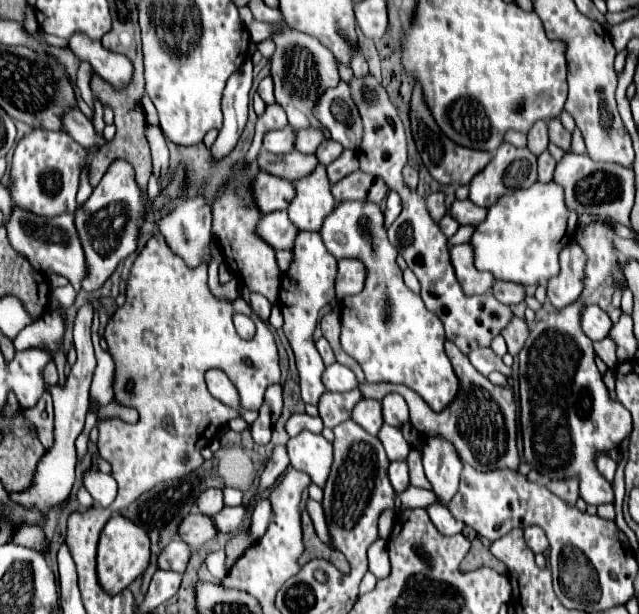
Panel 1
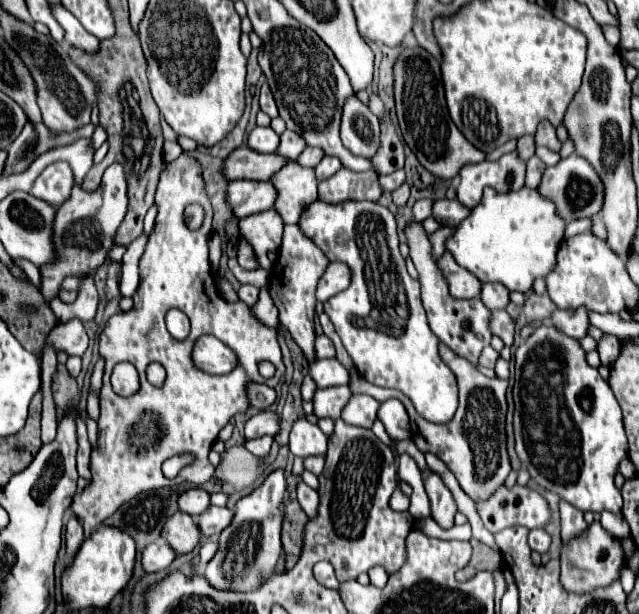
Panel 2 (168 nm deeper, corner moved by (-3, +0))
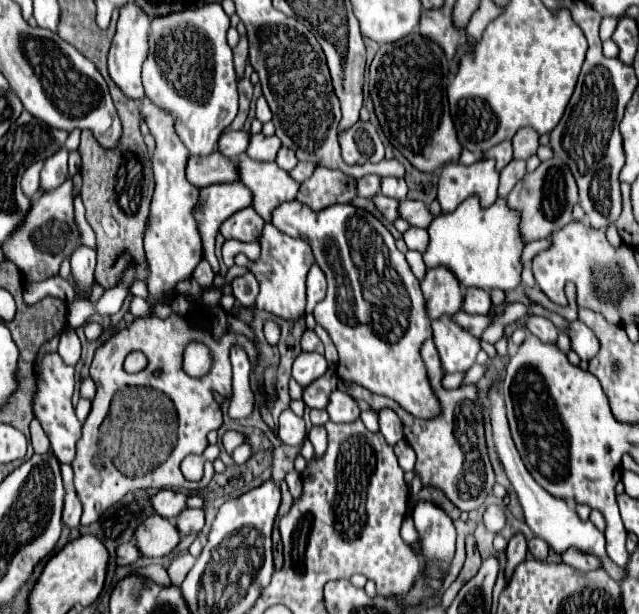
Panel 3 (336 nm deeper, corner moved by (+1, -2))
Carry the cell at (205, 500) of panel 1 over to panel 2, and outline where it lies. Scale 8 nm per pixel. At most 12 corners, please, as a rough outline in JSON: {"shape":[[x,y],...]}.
{"shape":[[202,488],[180,494],[178,508],[196,520],[210,506]]}

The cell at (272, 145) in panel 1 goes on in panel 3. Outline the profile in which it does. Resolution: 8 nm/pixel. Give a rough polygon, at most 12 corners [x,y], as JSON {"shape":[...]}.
{"shape":[[226,130],[218,150],[236,160],[246,154],[250,132]]}

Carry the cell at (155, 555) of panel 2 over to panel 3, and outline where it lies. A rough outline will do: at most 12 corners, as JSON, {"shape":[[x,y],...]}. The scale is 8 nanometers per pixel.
{"shape":[[134,542],[118,546],[120,566],[134,564],[140,550]]}

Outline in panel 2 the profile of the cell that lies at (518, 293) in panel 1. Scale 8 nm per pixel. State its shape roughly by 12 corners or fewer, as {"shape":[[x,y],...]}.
{"shape":[[482,286],[480,296],[488,310],[502,310],[510,302],[508,290]]}

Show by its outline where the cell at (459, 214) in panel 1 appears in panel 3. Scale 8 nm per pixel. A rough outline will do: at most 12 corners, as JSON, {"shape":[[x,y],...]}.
{"shape":[[402,200],[400,216],[412,226],[428,228],[428,206],[418,200]]}

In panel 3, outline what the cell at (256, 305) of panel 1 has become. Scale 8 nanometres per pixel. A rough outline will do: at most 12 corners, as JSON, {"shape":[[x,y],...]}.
{"shape":[[252,274],[234,278],[232,290],[242,306],[254,306],[258,284]]}

